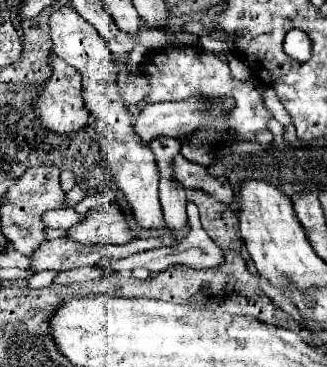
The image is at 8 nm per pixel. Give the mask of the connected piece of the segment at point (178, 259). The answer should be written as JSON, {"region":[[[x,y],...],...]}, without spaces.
{"region":[[[190,202],[188,204],[188,216],[194,216],[194,228],[190,230],[190,234],[180,240],[178,244],[174,246],[168,246],[168,248],[156,248],[156,250],[148,250],[148,252],[140,252],[140,254],[132,254],[128,258],[122,258],[122,260],[102,260],[100,262],[100,268],[112,268],[114,272],[124,272],[124,270],[134,270],[138,266],[144,266],[148,268],[150,272],[162,272],[170,266],[176,266],[176,264],[182,264],[182,266],[188,266],[188,268],[196,268],[196,270],[206,270],[206,268],[216,268],[220,264],[224,264],[224,250],[214,244],[210,240],[210,236],[204,232],[202,224],[200,224],[200,218],[198,218],[198,208]]]}

